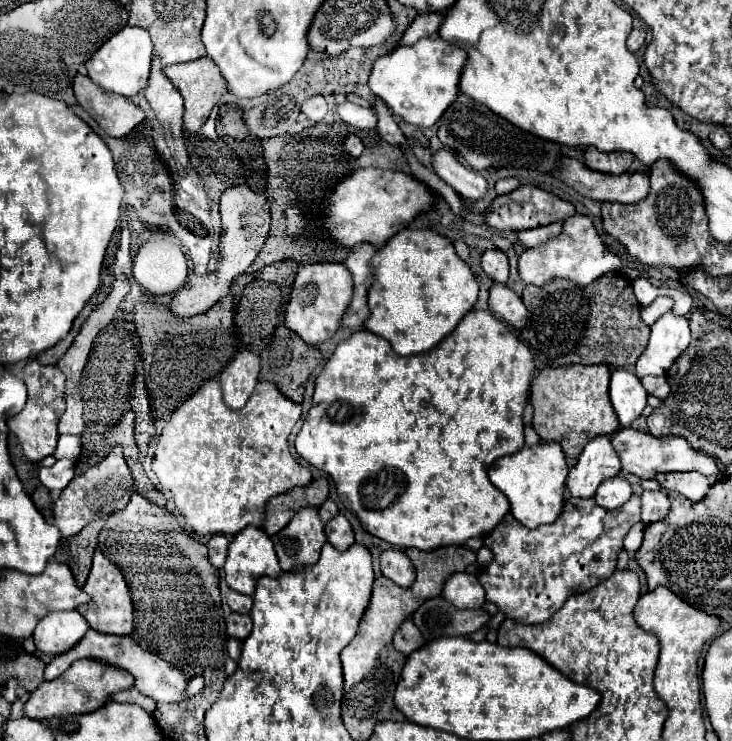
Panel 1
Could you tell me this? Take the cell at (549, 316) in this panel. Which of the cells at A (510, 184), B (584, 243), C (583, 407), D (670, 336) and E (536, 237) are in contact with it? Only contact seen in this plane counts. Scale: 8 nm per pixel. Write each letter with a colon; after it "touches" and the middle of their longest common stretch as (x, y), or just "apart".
A: apart
B: touches (573, 280)
C: touches (579, 364)
D: touches (645, 345)
E: apart

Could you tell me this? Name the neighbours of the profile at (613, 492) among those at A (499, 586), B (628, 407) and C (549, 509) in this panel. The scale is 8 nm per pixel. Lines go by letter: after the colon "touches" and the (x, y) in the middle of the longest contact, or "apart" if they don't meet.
A: touches (611, 508)
B: apart
C: apart

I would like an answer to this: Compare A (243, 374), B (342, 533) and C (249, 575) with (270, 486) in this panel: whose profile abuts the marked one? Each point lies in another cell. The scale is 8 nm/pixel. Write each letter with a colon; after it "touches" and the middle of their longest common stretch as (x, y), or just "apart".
A: touches (225, 401)
B: apart
C: touches (246, 526)

